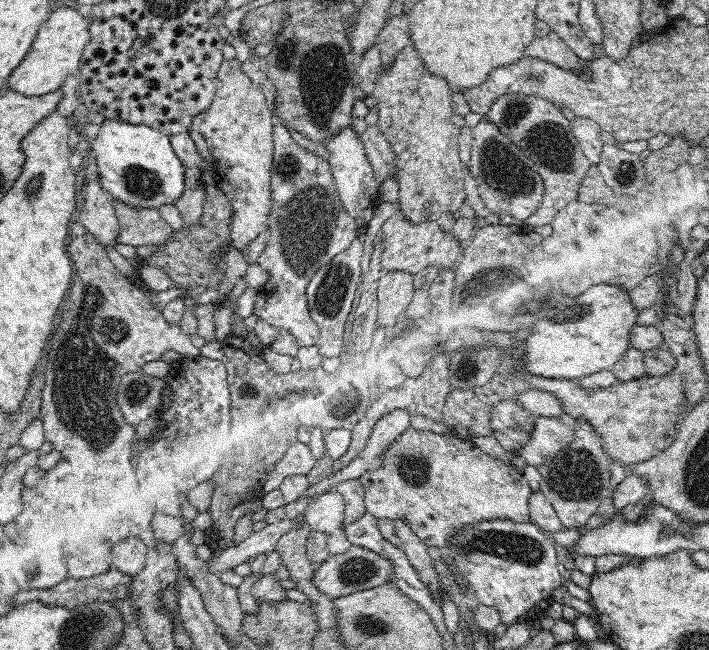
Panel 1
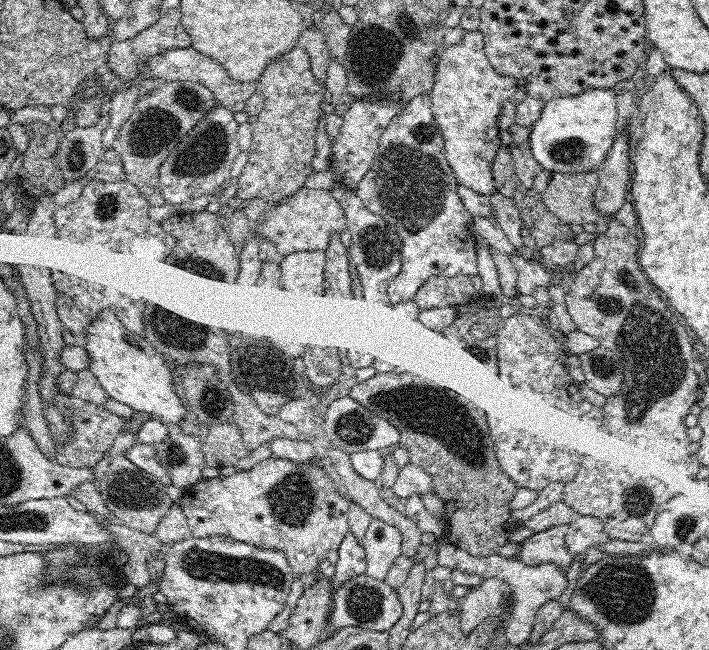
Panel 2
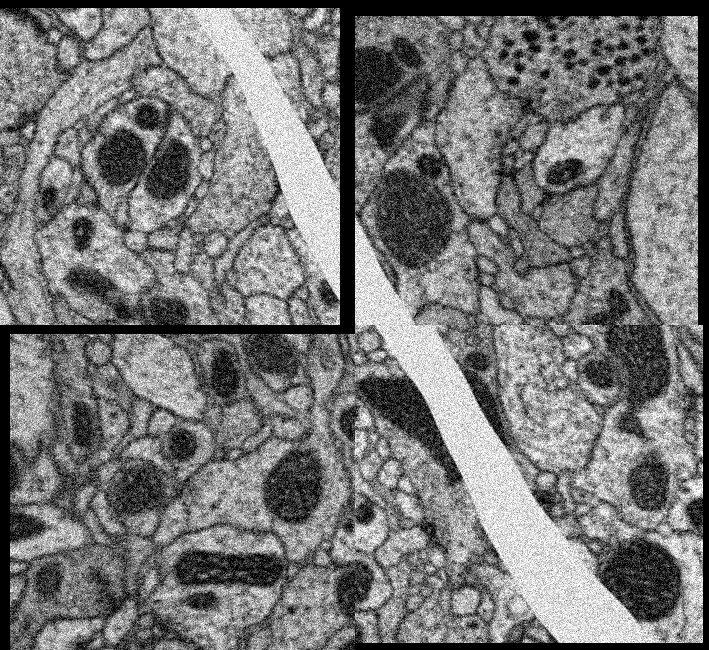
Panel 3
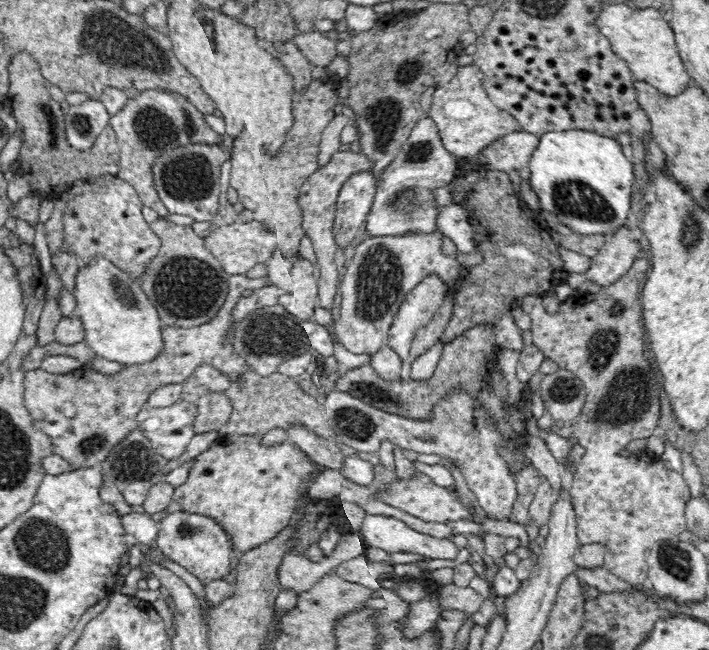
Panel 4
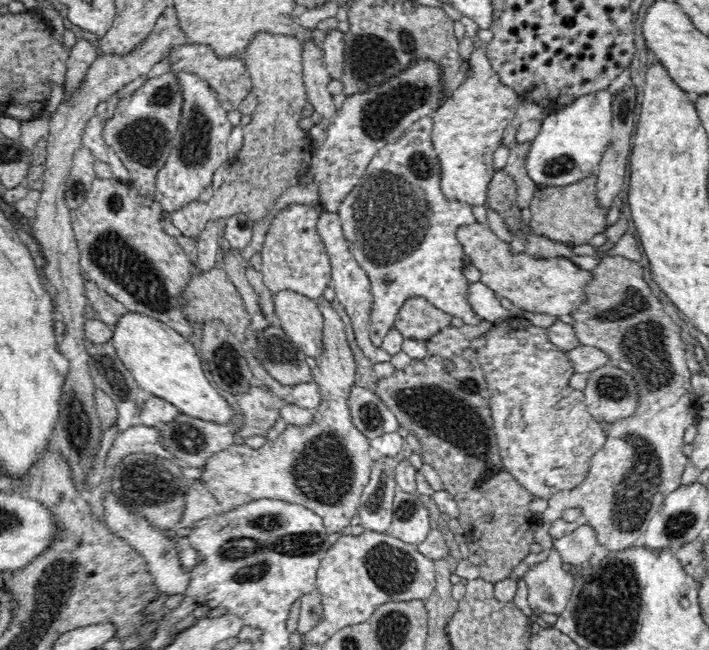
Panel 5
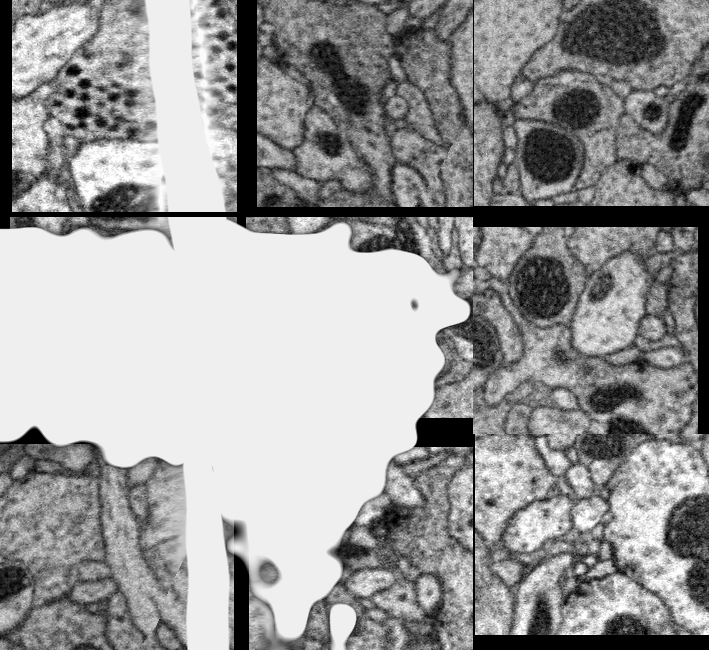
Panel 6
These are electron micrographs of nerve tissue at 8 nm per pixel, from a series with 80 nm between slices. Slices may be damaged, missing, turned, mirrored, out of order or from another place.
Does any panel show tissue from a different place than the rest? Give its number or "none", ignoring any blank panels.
none

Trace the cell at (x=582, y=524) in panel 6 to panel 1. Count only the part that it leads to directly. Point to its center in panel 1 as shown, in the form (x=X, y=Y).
(x=659, y=534)

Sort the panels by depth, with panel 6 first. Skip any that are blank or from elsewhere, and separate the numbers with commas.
6, 4, 1, 2, 3, 5

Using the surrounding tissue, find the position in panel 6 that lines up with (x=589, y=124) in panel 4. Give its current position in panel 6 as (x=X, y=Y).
(x=104, y=128)

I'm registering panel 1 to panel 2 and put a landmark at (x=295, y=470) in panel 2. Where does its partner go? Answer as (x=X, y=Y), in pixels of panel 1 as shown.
(x=398, y=435)

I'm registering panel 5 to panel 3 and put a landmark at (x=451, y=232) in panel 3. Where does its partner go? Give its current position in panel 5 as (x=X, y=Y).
(x=428, y=227)

